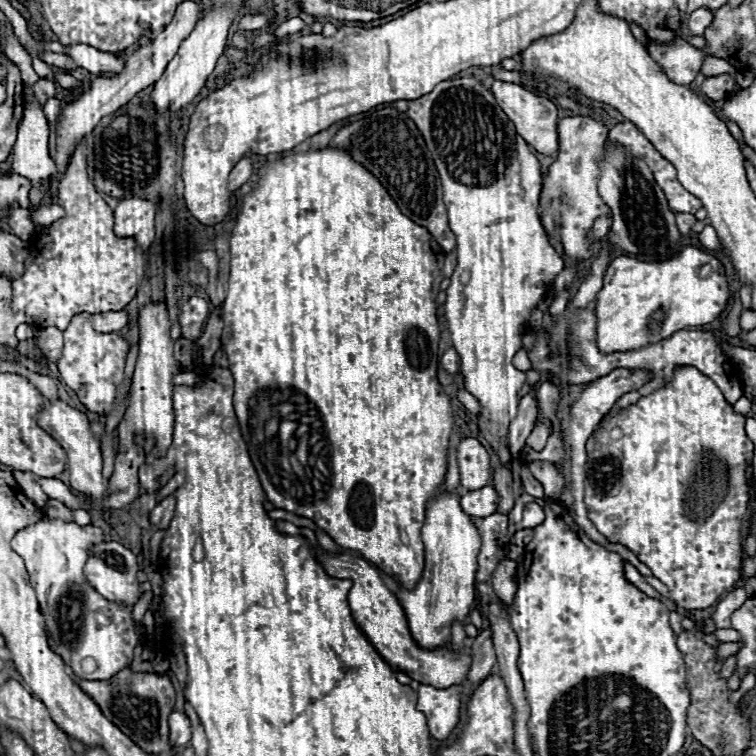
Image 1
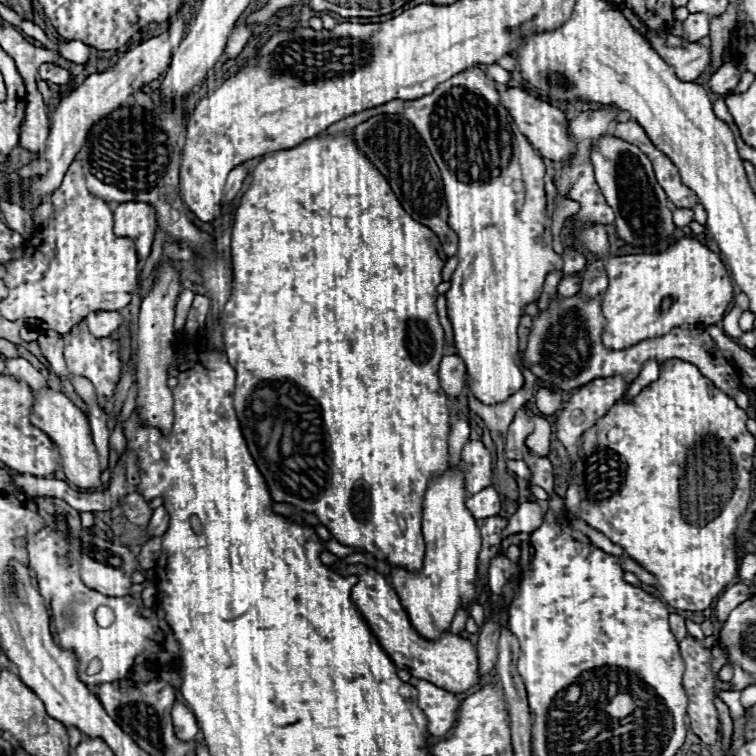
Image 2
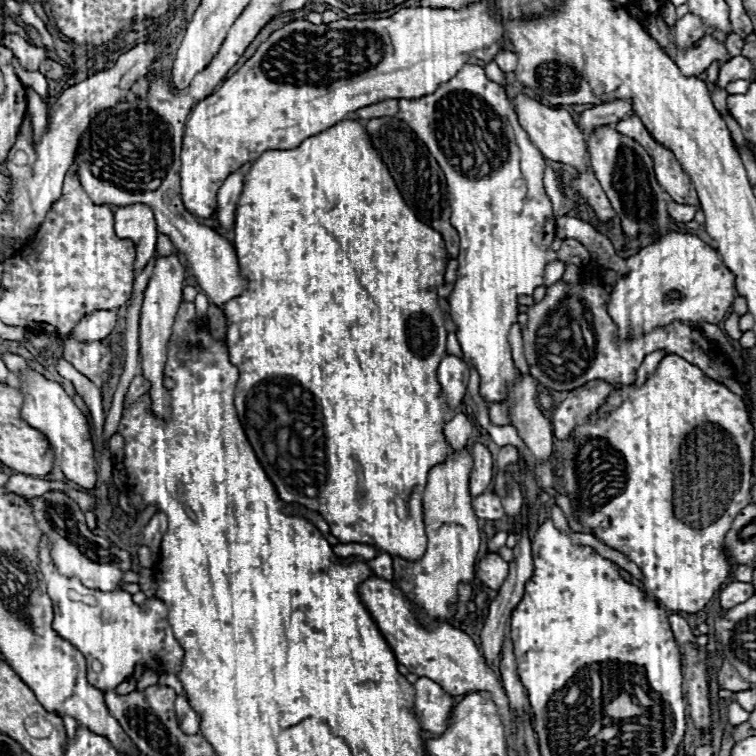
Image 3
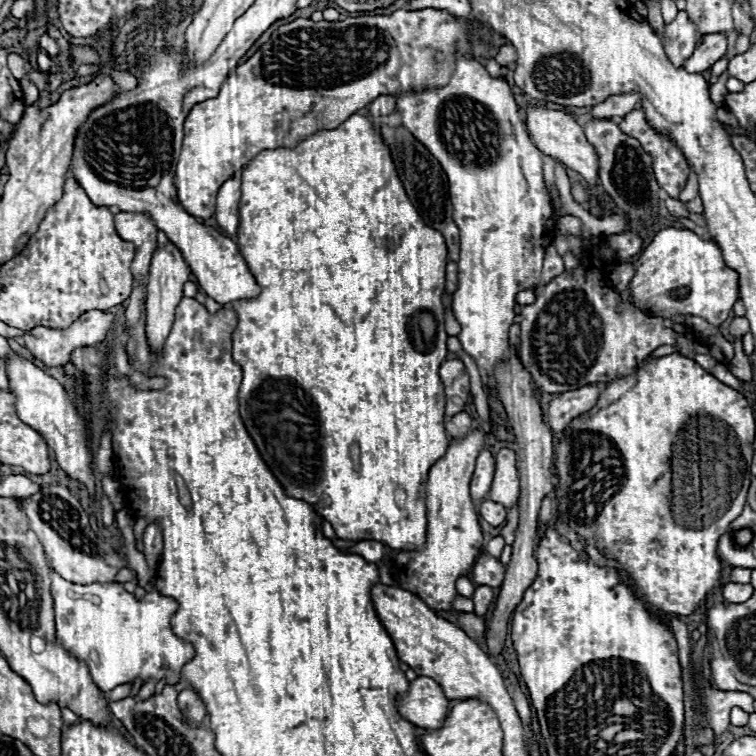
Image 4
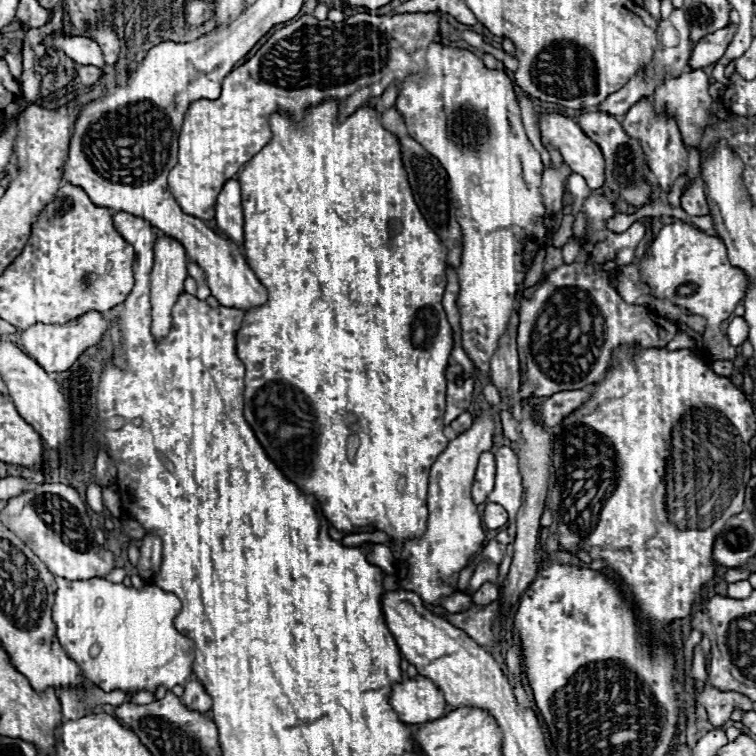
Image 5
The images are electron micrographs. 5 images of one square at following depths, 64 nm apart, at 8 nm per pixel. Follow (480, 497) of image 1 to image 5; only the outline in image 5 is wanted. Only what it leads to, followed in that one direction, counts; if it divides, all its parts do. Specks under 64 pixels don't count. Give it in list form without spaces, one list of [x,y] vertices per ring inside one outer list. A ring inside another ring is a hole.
[[[486,504],[484,522],[488,530],[498,530],[508,524],[508,512],[500,504]]]

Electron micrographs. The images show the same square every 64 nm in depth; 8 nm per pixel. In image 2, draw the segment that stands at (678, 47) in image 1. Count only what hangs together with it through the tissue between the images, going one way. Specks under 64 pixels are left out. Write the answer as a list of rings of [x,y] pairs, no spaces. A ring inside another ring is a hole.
[[[648,30],[646,38],[652,44],[652,48],[670,66],[674,66],[674,72],[680,80],[686,80],[686,82],[696,80],[710,64],[712,54],[708,46],[702,46],[698,42],[688,44],[678,36],[670,34],[668,30]]]

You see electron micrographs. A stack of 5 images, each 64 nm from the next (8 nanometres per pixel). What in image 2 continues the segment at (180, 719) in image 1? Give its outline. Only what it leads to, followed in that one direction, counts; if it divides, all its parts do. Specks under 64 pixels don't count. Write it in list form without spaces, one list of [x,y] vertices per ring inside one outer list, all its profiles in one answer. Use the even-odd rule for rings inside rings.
[[[176,702],[172,708],[172,720],[174,720],[174,730],[180,740],[192,740],[198,734],[198,724],[194,714],[184,706],[182,702]]]

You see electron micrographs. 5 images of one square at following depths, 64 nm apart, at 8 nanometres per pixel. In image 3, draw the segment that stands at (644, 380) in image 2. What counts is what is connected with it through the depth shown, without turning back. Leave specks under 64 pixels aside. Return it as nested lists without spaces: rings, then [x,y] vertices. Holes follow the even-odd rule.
[[[656,350],[656,352],[652,352],[652,354],[648,354],[646,358],[644,358],[644,362],[640,364],[640,368],[638,368],[638,380],[636,380],[636,384],[644,384],[644,380],[656,370],[656,366],[658,366],[658,362],[664,358],[664,350]]]

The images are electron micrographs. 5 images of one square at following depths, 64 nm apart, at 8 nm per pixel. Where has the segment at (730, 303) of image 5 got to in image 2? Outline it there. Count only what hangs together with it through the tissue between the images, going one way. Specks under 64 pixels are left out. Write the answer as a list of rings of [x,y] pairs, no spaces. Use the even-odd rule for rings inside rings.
[[[678,238],[666,250],[654,254],[610,256],[606,272],[610,280],[610,286],[602,298],[602,314],[606,316],[602,340],[606,348],[628,348],[630,344],[638,344],[638,340],[662,336],[674,326],[716,324],[724,318],[726,308],[734,298],[732,280],[720,256],[694,238]]]

